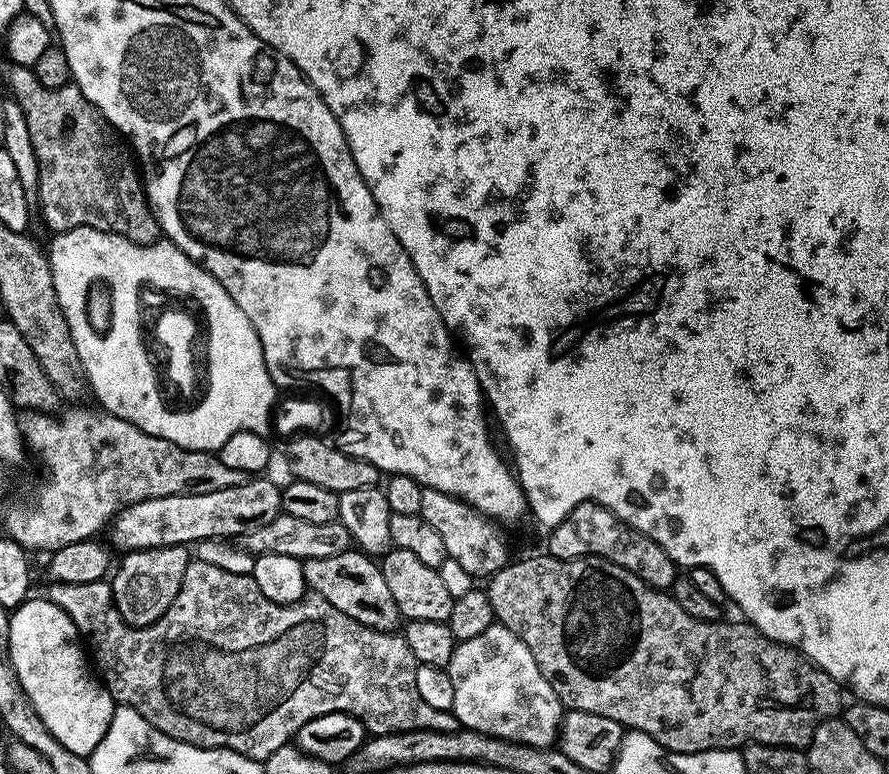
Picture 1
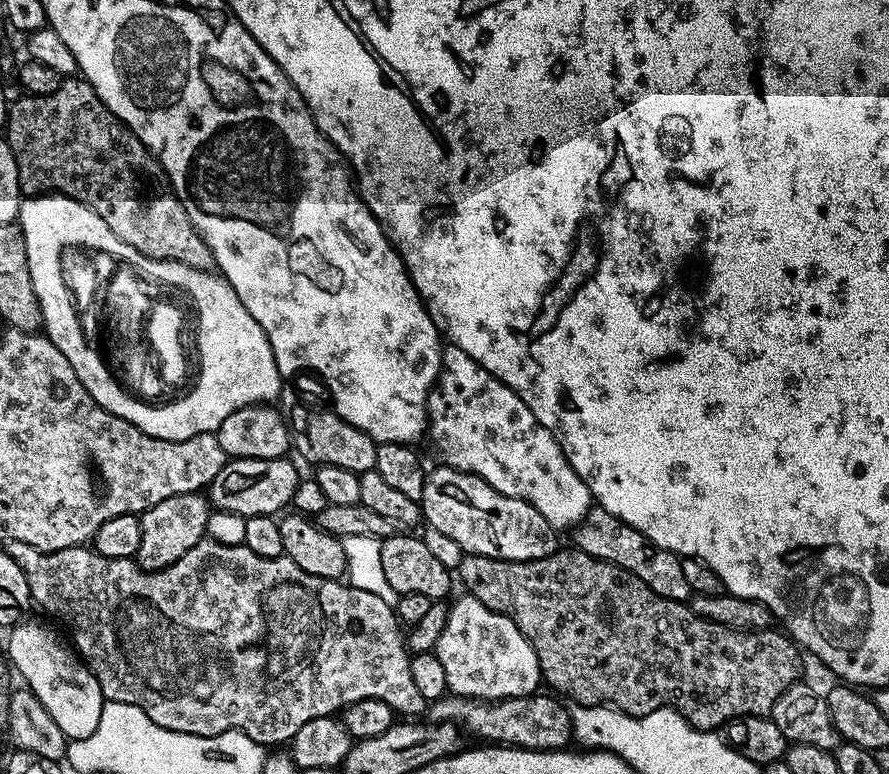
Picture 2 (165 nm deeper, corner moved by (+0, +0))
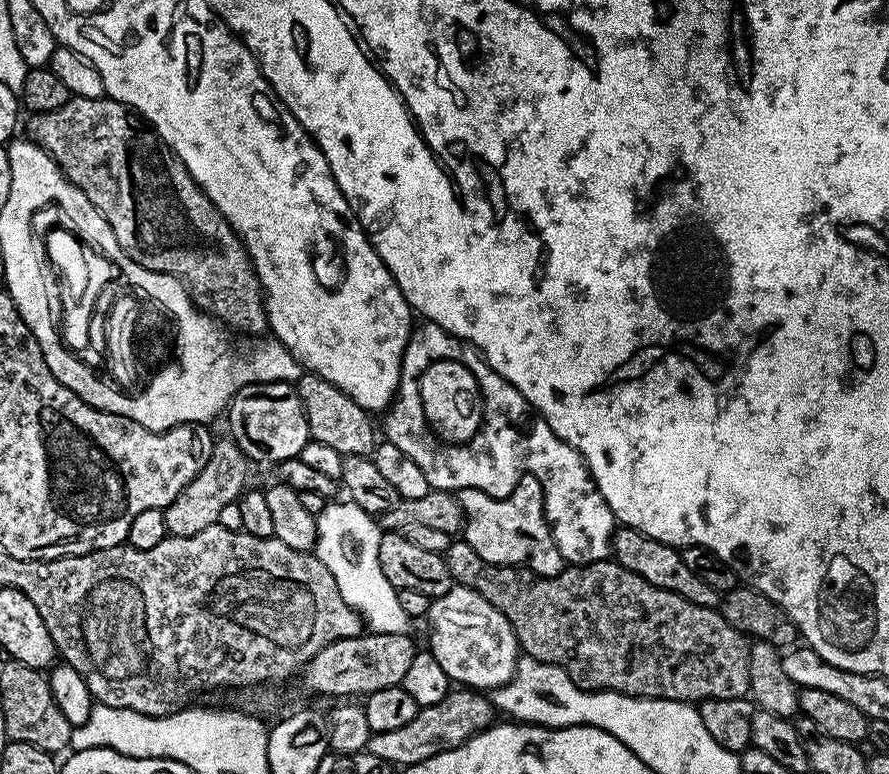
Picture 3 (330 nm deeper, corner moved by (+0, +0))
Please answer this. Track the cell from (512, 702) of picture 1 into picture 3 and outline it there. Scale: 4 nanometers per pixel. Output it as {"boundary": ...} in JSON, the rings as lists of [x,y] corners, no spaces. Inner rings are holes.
{"boundary":[[[453,586],[449,592],[435,597],[428,605],[428,614],[426,623],[432,633],[429,634],[428,640],[430,650],[434,658],[442,665],[442,670],[446,670],[449,681],[457,685],[473,690],[491,690],[501,688],[502,685],[508,684],[510,678],[516,669],[516,663],[520,661],[520,645],[516,642],[516,635],[510,626],[510,622],[501,614],[497,608],[490,606],[482,594],[478,594],[469,588]]]}

